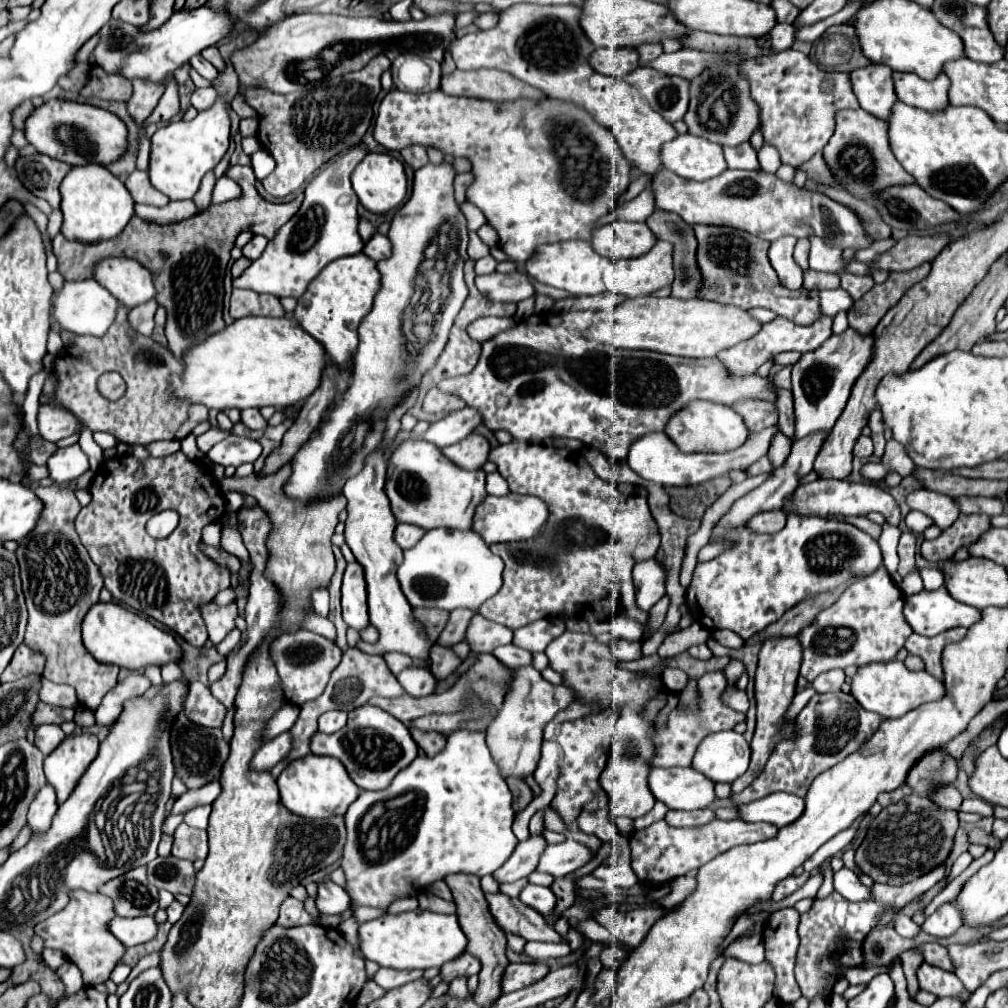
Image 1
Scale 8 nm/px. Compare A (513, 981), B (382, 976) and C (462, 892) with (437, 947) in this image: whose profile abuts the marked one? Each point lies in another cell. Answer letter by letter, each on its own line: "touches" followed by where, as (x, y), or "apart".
A: apart
B: touches (401, 969)
C: touches (462, 931)

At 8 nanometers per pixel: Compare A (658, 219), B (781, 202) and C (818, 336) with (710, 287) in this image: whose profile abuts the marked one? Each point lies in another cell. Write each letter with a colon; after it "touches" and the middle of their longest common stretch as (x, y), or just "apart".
A: touches (697, 260)
B: touches (733, 228)
C: touches (796, 323)

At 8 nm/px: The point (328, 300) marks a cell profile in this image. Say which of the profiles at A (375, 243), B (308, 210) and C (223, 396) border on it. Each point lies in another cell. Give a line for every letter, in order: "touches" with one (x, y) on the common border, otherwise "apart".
A: touches (368, 256)
B: touches (323, 268)
C: touches (311, 335)

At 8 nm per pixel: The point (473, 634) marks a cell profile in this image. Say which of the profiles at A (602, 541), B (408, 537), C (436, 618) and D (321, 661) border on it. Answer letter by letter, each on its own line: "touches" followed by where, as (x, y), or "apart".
A: touches (495, 622)
B: apart
C: apart
D: apart

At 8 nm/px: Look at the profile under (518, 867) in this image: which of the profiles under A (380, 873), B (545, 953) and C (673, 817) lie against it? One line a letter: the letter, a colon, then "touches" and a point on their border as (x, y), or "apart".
A: touches (505, 860)
B: apart
C: apart

